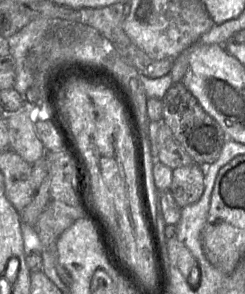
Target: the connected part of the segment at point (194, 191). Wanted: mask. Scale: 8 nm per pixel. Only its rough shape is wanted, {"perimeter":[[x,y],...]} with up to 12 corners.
{"perimeter":[[204,167],[173,169],[169,191],[181,208],[204,189]]}

